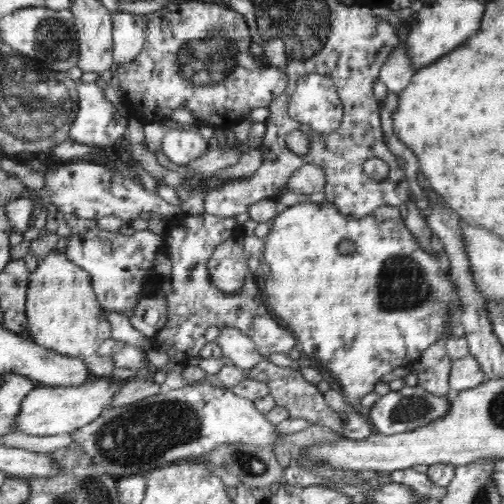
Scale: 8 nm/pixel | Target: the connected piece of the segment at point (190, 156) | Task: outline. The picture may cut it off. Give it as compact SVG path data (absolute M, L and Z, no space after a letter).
M169 129L163 136L161 149L172 162L185 165L202 156L209 149L208 145L207 132L202 129Z

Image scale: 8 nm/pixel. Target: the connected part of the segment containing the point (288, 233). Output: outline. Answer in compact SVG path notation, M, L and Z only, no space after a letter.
M327 200L318 204L305 201L290 207L282 207L279 213L270 222L271 228L264 244L264 260L261 267L264 272L264 293L263 299L266 307L278 322L288 331L298 338L298 348L303 354L307 354L310 359L320 359L326 365L327 371L332 372L342 385L342 398L346 403L356 405L365 394L372 392L378 380L384 375L391 373L400 367L409 367L421 359L422 352L430 348L432 344L438 342L440 336L451 336L453 327L450 323L450 316L454 310L461 310L462 301L458 299L457 288L449 277L450 263L444 252L432 256L422 250L406 227L400 210L397 206L384 205L373 210L364 218L354 218L342 214L338 207L330 204Z

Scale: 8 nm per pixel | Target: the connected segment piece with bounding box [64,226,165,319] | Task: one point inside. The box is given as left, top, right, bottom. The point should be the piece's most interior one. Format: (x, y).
(120, 265)

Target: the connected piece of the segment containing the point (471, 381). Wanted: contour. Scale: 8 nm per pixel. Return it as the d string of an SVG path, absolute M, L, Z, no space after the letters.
M468 354L453 362L449 375L450 396L456 396L457 392L467 391L470 388L477 388L486 379L480 364L474 356Z

